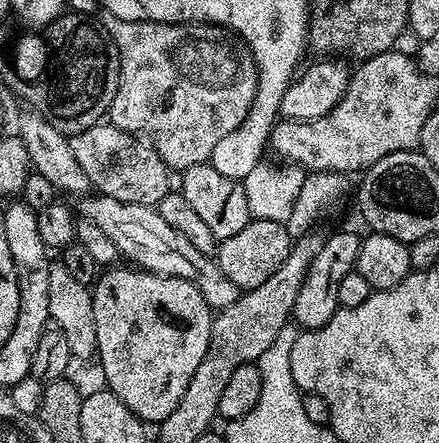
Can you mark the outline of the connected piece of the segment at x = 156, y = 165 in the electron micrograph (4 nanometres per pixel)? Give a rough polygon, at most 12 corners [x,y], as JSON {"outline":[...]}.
{"outline":[[99,123],[70,137],[91,186],[156,207],[171,170],[141,136]]}

